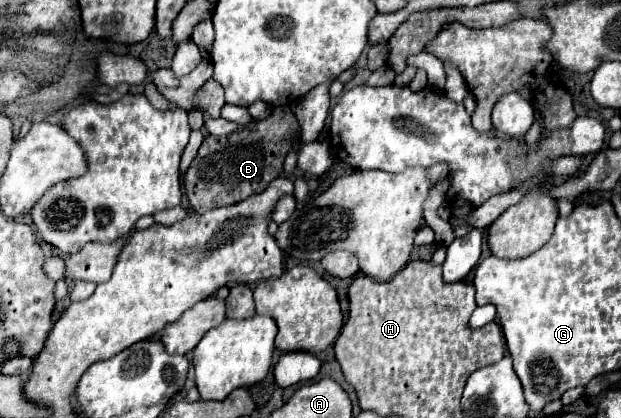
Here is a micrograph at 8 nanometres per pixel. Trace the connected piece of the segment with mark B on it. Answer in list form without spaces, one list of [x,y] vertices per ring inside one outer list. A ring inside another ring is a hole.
[[[276,108],[266,120],[252,120],[250,124],[238,128],[236,132],[228,136],[206,136],[202,142],[198,156],[192,160],[186,176],[184,176],[184,192],[190,200],[190,206],[194,212],[208,212],[216,206],[228,206],[236,204],[240,200],[246,200],[252,194],[262,192],[274,178],[280,176],[282,164],[286,154],[292,150],[292,144],[300,142],[300,122],[294,114],[288,114],[284,108]]]

